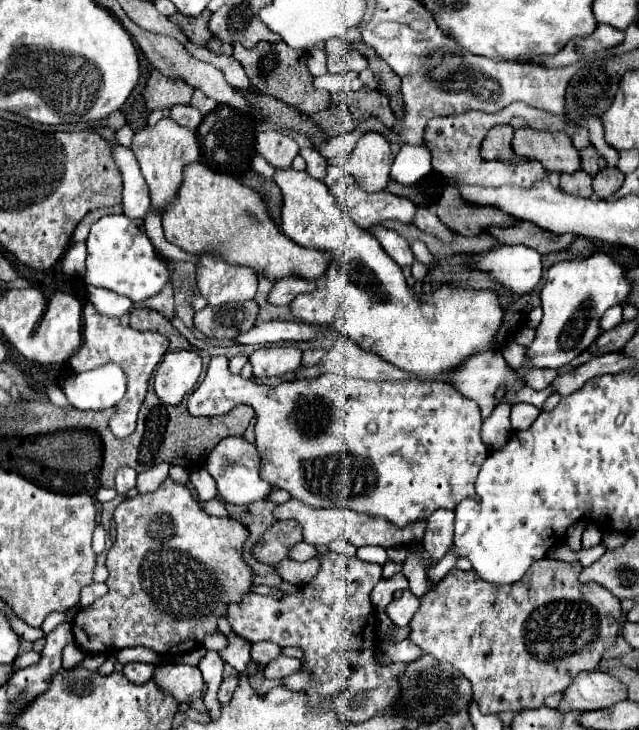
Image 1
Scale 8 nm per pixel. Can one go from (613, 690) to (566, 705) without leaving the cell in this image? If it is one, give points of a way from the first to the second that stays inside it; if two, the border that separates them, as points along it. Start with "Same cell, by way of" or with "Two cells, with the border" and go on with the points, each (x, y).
Same cell, by way of (595, 701)

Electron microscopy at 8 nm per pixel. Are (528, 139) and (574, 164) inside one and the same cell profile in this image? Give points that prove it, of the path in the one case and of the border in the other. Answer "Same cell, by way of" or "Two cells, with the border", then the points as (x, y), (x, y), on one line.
Same cell, by way of (562, 165)

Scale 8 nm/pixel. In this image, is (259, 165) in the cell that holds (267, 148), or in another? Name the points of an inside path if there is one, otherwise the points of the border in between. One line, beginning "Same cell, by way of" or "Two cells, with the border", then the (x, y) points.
Two cells, with the border (257, 156), (264, 158), (266, 162), (269, 162), (269, 165), (273, 166), (273, 169), (276, 169)

